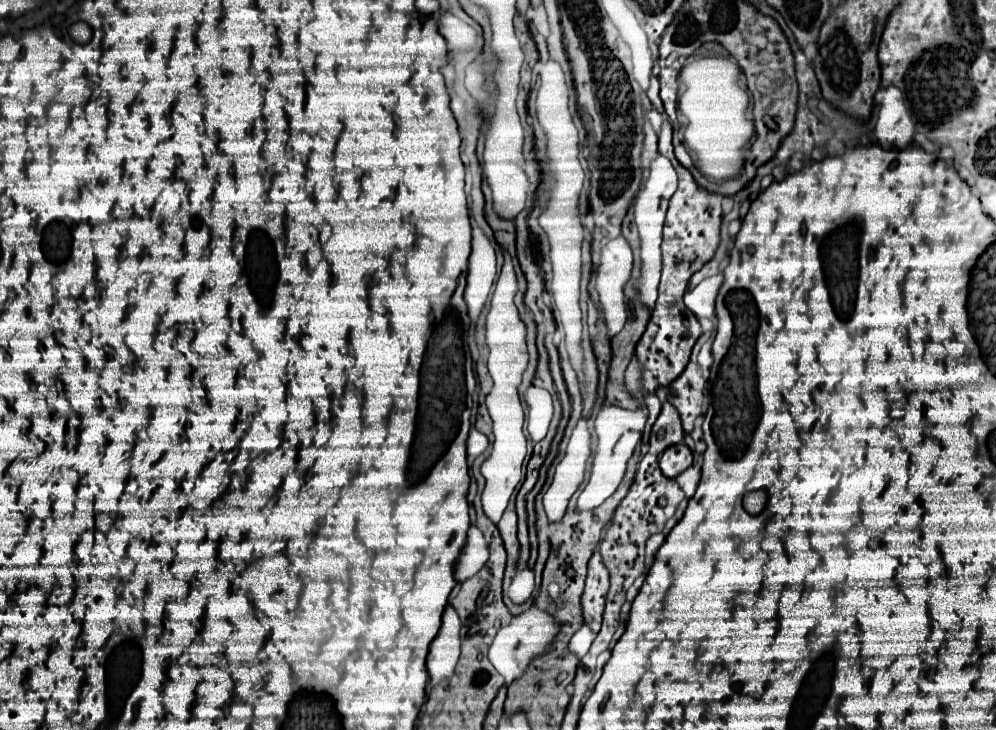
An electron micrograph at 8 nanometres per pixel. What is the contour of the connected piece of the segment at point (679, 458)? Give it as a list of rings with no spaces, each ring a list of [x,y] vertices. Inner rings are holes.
[[[684,443],[668,447],[660,457],[660,469],[670,479],[686,471],[690,465],[692,465],[692,451]]]

